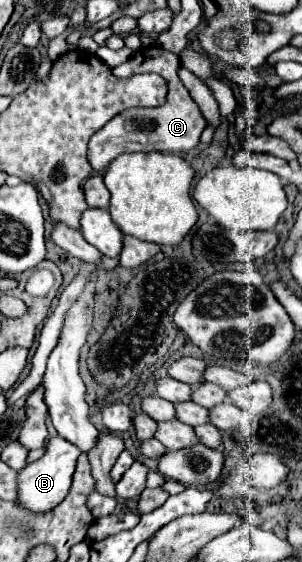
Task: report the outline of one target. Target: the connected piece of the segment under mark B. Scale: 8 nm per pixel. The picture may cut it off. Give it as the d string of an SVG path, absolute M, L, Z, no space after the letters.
M58 435L52 437L46 443L46 453L38 461L28 463L20 471L20 475L18 475L18 497L16 497L16 503L22 509L26 509L30 513L36 513L36 515L48 513L56 505L60 505L64 501L64 497L68 495L68 491L70 491L72 473L74 473L78 455L80 455L80 449L76 449L76 445L70 445L68 441L64 441Z

